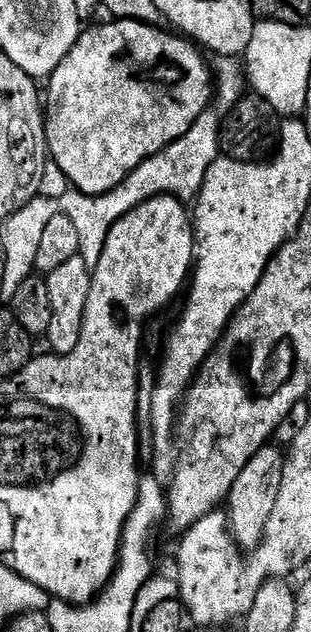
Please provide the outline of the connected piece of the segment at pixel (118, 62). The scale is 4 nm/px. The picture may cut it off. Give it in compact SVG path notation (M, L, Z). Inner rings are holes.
M119 18L108 21L102 26L95 27L94 30L82 29L79 40L71 48L71 52L67 52L67 56L63 56L63 64L59 64L59 68L55 68L55 72L47 79L49 94L47 90L47 105L43 110L48 157L55 164L59 164L59 168L63 168L69 185L74 191L90 196L106 194L108 190L115 189L135 167L143 164L159 151L167 149L175 140L179 140L179 136L186 134L191 128L191 124L195 124L195 120L199 120L201 113L210 109L215 98L215 75L210 63L207 58L205 62L204 56L206 57L206 55L190 39L180 33L170 32L160 25L149 25L145 22L137 22L135 19Z

